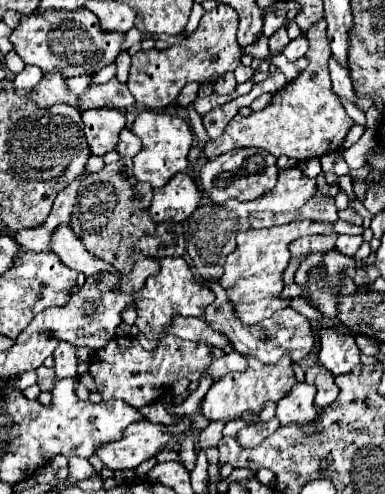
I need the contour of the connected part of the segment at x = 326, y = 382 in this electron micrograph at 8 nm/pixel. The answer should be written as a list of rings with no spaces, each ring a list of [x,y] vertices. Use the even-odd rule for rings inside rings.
[[[312,366],[306,370],[306,382],[316,386],[316,408],[326,408],[330,406],[336,396],[338,388],[334,384],[334,376],[324,368],[324,366]]]

